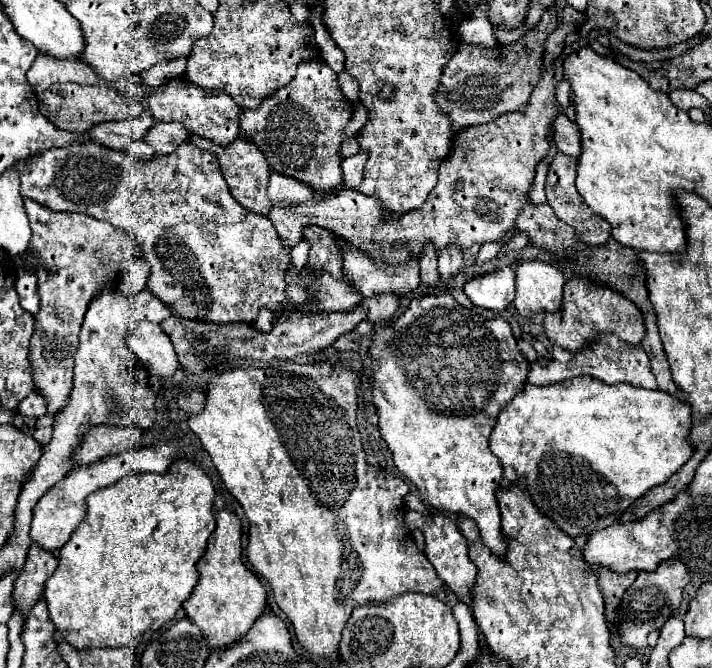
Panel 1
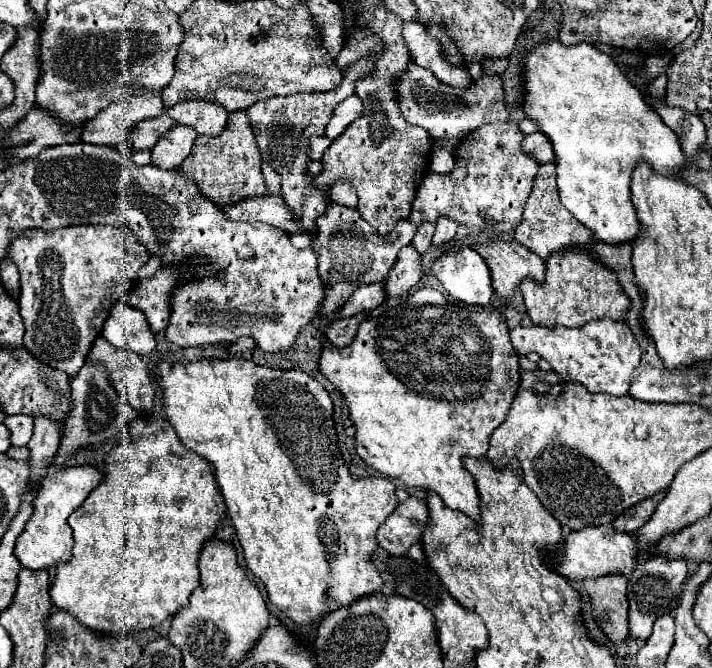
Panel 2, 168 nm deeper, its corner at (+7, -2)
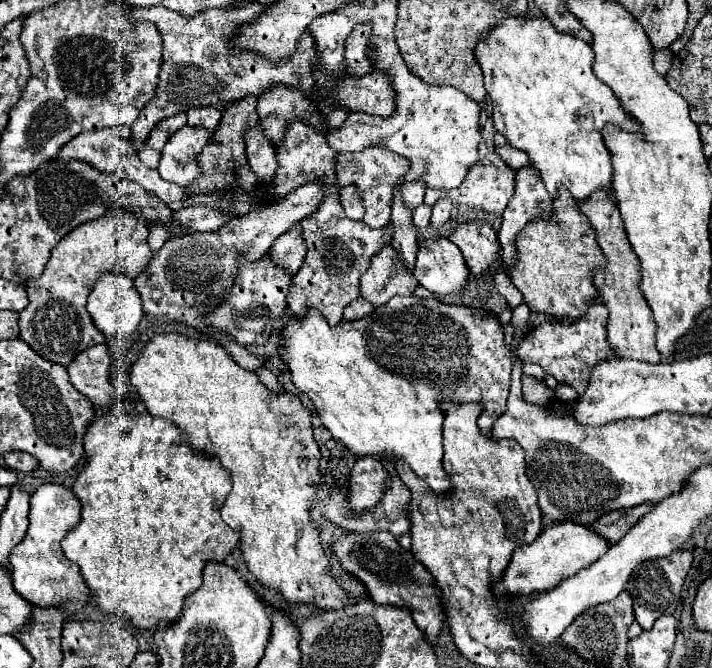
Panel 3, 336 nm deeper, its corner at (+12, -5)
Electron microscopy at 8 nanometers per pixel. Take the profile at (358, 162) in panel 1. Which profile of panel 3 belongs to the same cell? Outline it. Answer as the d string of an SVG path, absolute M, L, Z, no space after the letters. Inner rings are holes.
M342 188L342 190L340 190L340 204L342 204L342 208L344 208L344 212L346 212L348 218L352 218L352 220L362 220L364 208L360 206L360 198L358 198L356 190L352 190L352 188Z

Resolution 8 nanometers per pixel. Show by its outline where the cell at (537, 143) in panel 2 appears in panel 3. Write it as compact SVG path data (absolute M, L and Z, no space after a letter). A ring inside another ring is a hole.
M502 146L502 148L496 148L496 152L498 152L498 154L502 156L502 160L504 160L508 166L512 166L514 170L530 164L530 156L528 156L524 150L518 150L518 148L512 148L512 146Z

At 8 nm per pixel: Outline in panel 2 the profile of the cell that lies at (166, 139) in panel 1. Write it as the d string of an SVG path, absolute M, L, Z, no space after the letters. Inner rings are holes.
M175 125L165 137L159 139L159 143L151 149L153 155L153 165L161 169L179 169L185 157L189 155L193 143L195 143L197 131L193 127L183 127Z

